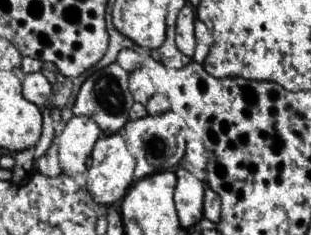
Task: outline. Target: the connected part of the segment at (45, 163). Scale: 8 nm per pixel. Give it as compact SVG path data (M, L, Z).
M53 141L49 151L37 159L37 171L49 175L49 177L55 177L61 173L61 165L59 165L59 159L57 159L57 143Z

